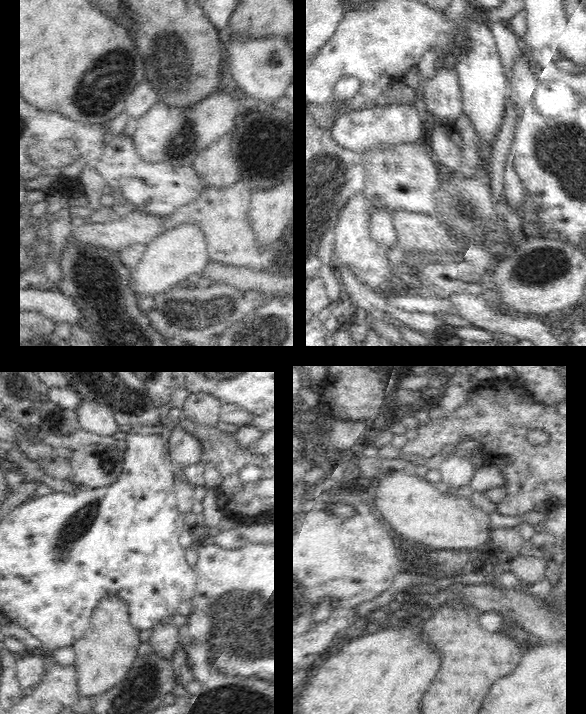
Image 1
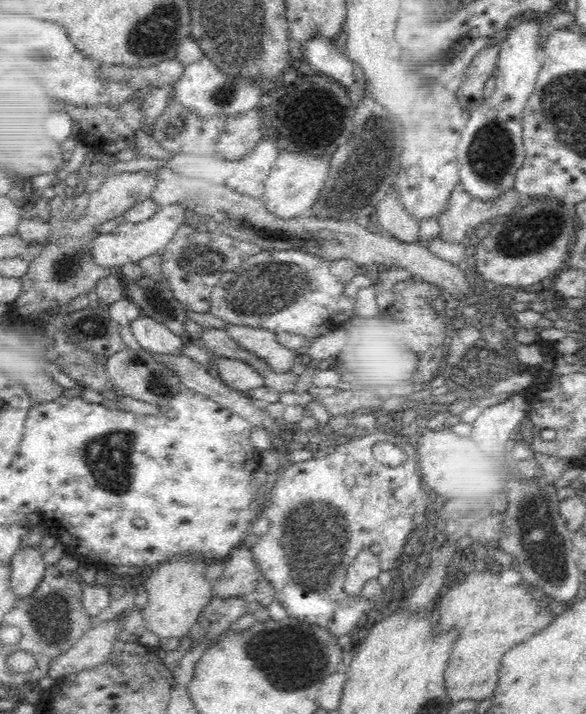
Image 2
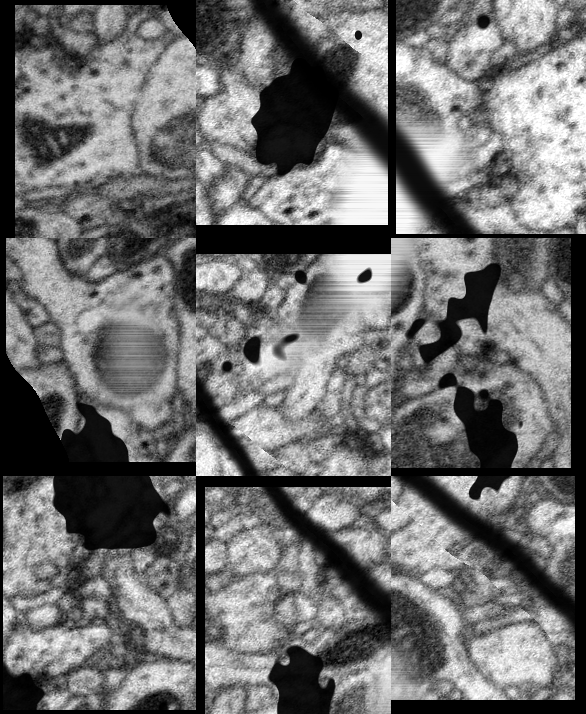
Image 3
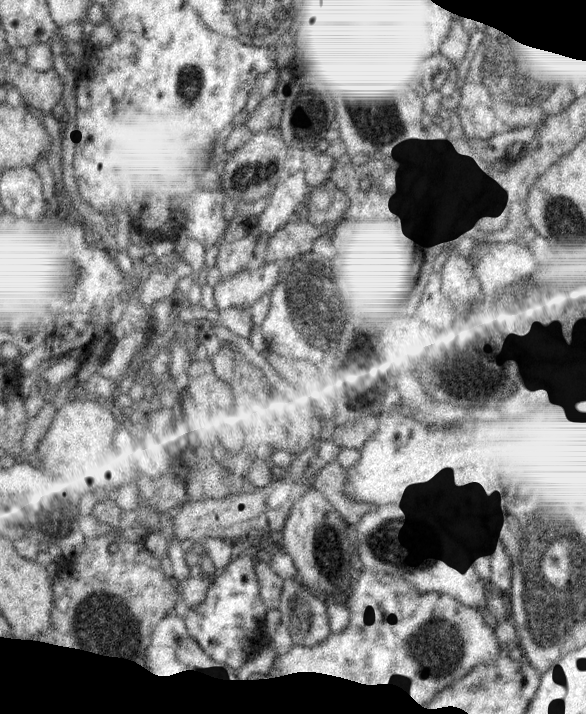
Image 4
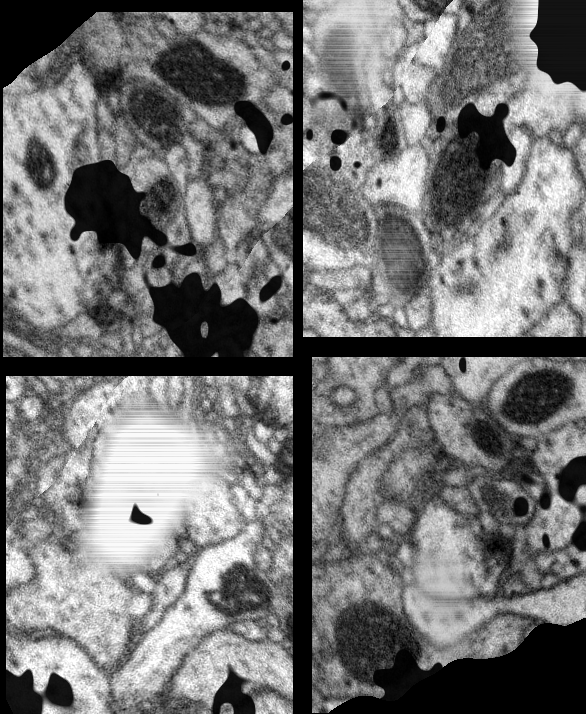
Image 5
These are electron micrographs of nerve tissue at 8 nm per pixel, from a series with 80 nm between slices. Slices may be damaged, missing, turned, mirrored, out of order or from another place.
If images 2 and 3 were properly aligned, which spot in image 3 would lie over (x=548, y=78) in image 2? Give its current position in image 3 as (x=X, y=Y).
(x=164, y=379)

